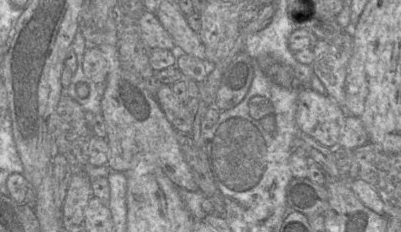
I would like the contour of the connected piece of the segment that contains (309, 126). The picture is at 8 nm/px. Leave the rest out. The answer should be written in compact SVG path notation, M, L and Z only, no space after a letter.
M311 88L298 96L296 123L300 133L313 138L320 145L336 148L347 113L331 97Z

